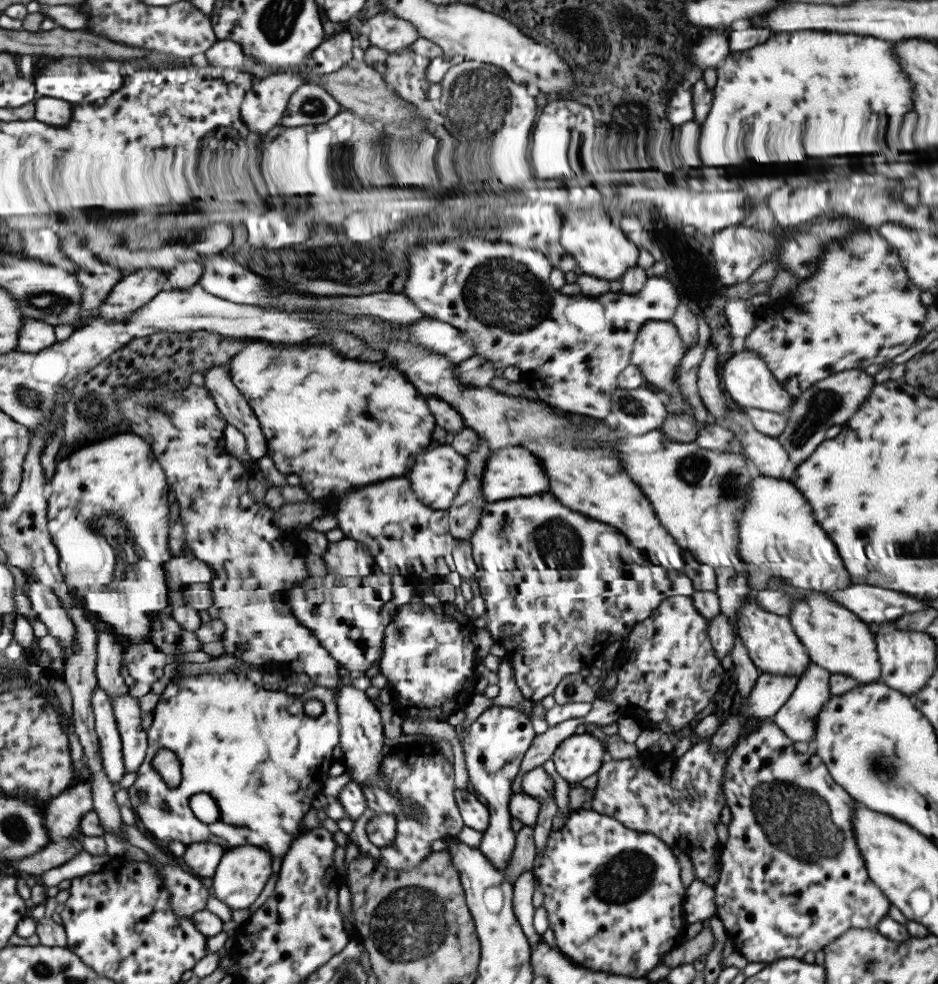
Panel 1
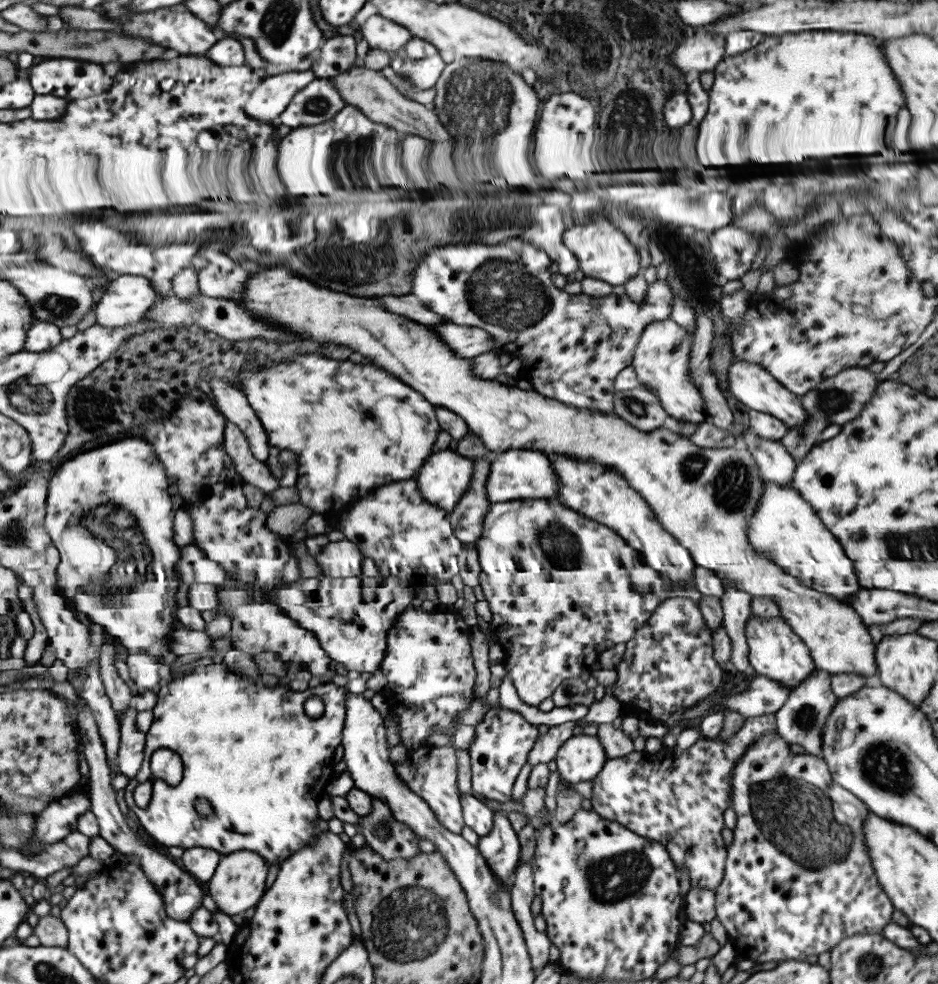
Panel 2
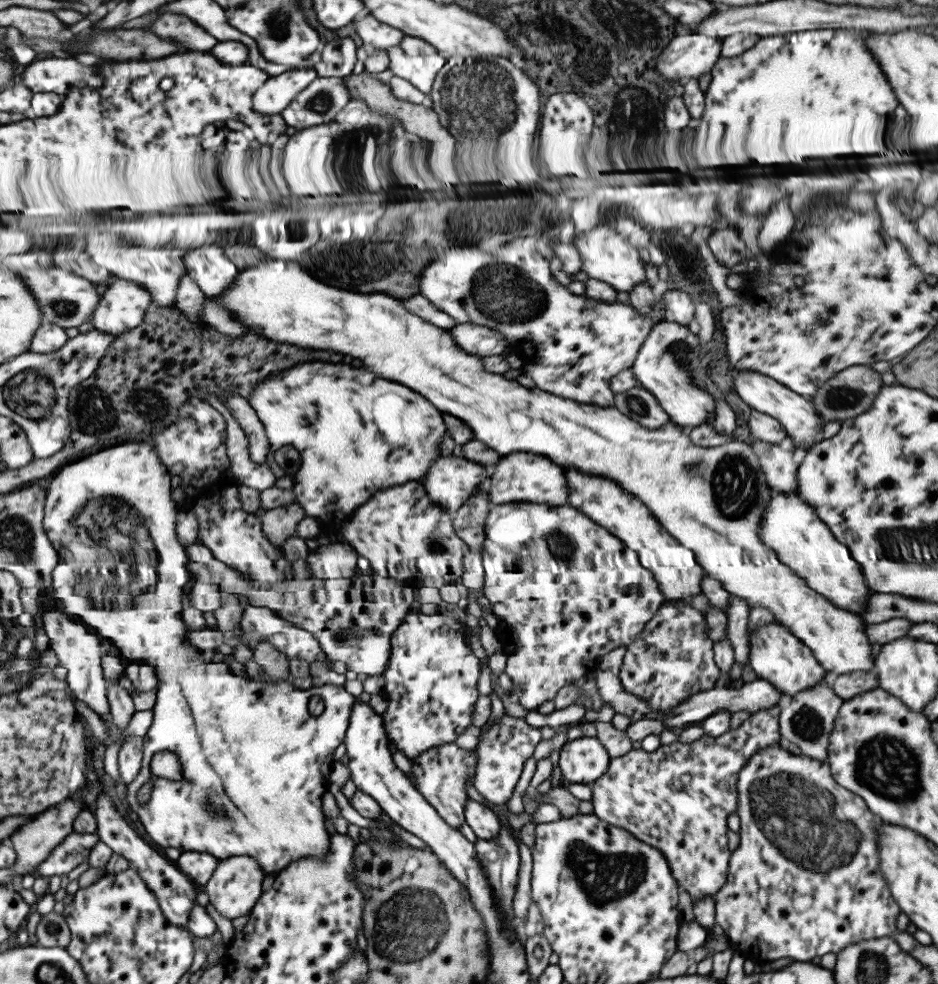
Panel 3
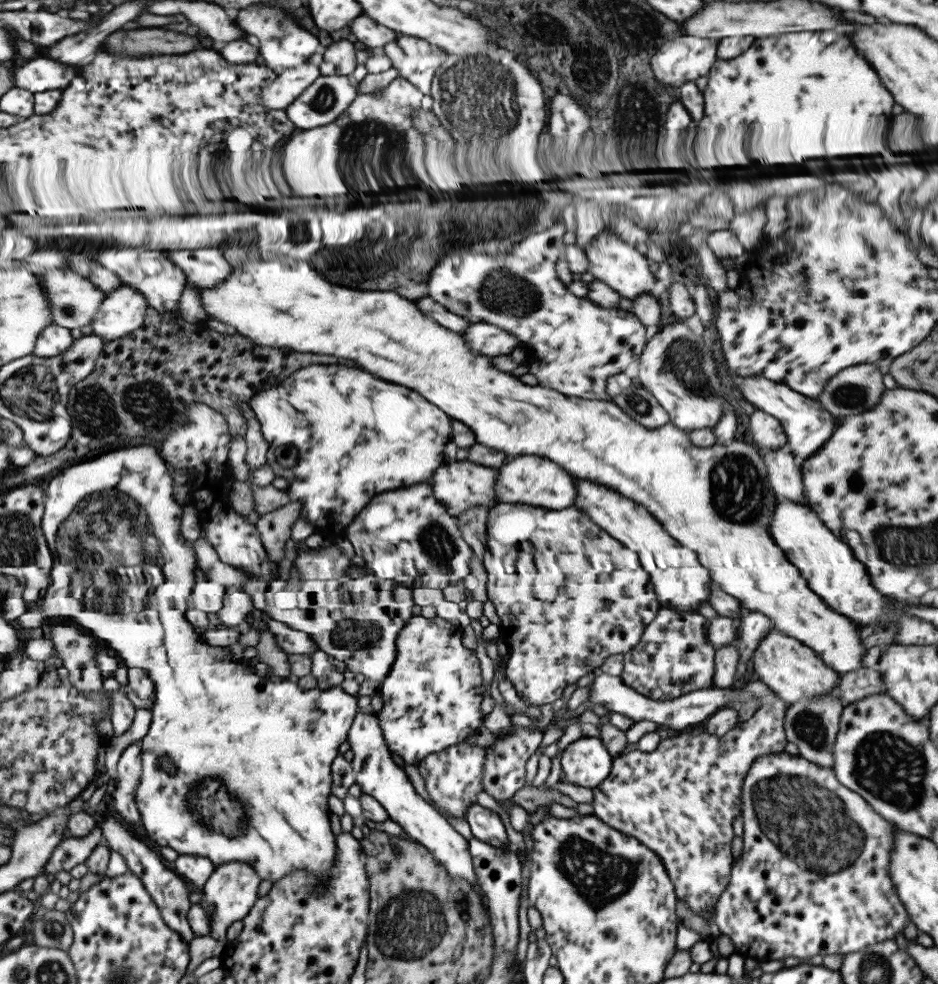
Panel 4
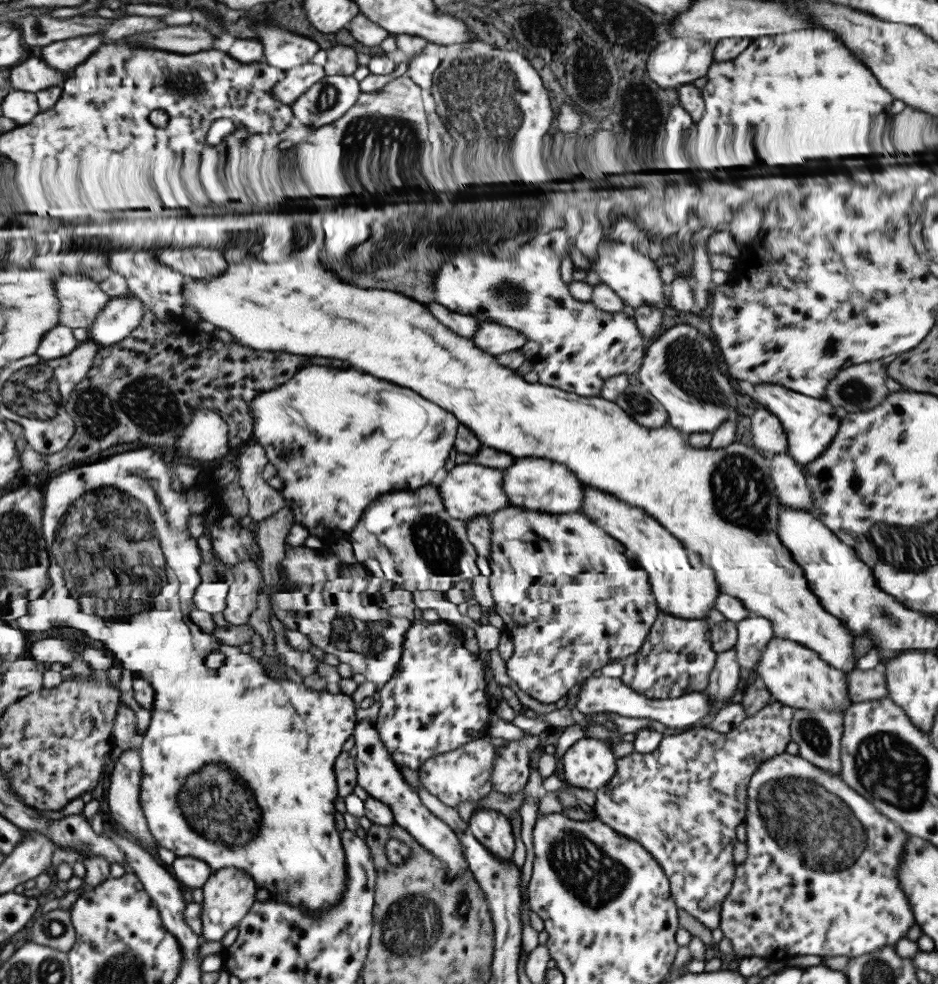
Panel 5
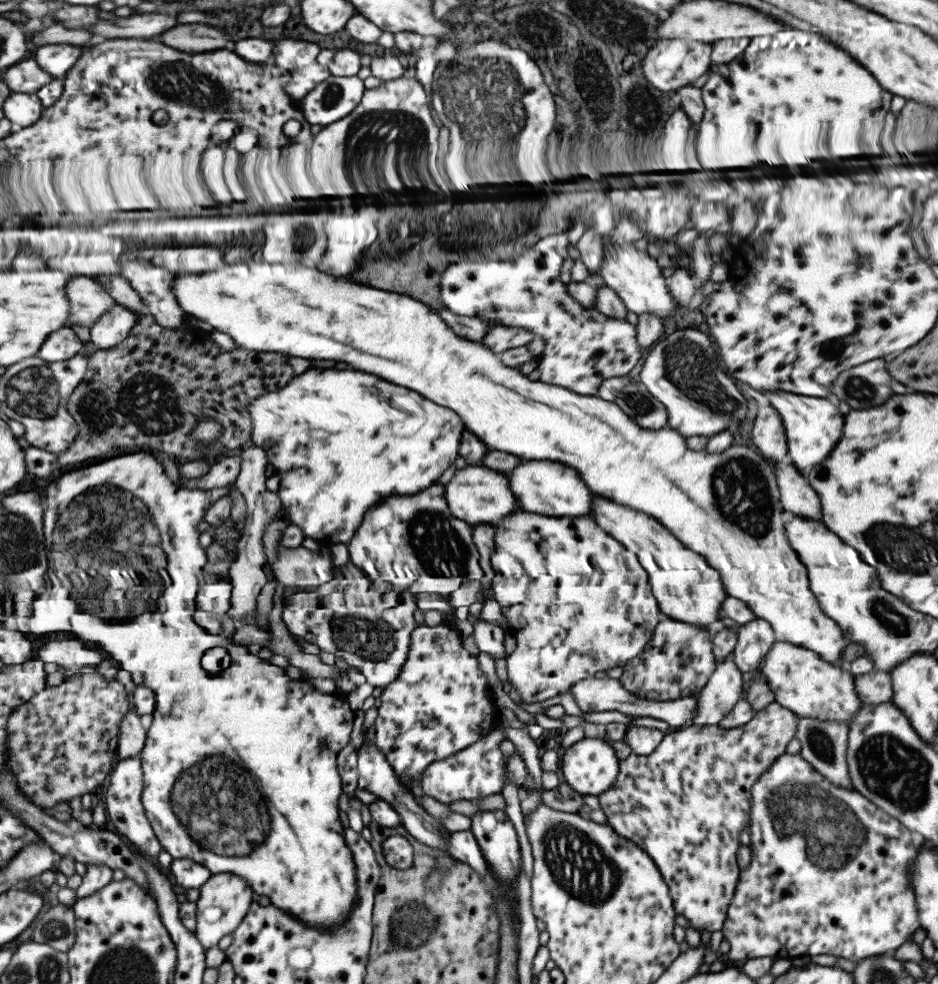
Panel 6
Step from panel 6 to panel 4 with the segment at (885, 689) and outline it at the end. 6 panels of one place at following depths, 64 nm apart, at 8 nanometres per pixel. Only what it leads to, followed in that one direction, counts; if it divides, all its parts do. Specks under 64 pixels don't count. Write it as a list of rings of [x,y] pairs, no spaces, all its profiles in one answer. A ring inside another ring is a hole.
[[[859,667],[857,670],[841,673],[839,684],[835,688],[835,696],[842,707],[850,703],[861,700],[871,694],[881,694],[884,692],[881,673],[877,667]]]

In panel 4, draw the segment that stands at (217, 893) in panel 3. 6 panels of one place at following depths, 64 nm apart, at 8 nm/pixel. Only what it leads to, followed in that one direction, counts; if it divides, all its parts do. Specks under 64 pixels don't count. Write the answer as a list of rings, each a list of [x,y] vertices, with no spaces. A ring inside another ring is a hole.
[[[228,861],[227,864],[214,867],[213,872],[201,887],[203,899],[209,904],[206,916],[211,931],[208,935],[213,940],[224,940],[225,930],[249,912],[249,909],[258,898],[257,886],[260,880],[261,878],[255,874],[255,870],[245,862]]]

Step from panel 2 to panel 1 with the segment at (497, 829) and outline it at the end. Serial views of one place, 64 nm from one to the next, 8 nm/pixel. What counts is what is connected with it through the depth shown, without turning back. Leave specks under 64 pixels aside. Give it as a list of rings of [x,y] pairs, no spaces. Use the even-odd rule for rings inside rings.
[[[491,706],[477,716],[461,742],[469,782],[475,792],[481,798],[485,798],[485,806],[489,811],[489,822],[482,832],[478,850],[491,862],[493,868],[501,872],[511,860],[515,847],[515,834],[511,830],[511,817],[508,811],[508,802],[512,795],[511,786],[520,770],[523,755],[535,736],[530,720],[519,710]]]

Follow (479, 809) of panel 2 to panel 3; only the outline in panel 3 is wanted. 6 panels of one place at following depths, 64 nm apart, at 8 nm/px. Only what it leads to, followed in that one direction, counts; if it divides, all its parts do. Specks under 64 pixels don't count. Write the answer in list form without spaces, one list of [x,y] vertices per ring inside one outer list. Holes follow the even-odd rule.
[[[467,798],[463,812],[464,822],[469,825],[477,840],[491,841],[498,836],[500,822],[489,807]]]

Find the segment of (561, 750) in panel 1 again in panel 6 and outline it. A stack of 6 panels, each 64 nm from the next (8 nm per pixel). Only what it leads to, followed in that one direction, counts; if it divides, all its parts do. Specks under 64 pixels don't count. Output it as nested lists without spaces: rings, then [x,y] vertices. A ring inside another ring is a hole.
[[[583,738],[579,742],[575,742],[565,749],[565,754],[561,758],[561,774],[565,783],[580,795],[599,796],[609,789],[613,782],[616,782],[619,760],[615,757],[615,754],[613,748],[605,740]]]

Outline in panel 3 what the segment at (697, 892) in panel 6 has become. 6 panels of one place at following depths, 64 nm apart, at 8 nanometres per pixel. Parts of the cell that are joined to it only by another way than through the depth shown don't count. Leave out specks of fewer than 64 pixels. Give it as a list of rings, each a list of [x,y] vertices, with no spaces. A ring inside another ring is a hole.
[[[779,704],[753,712],[738,728],[715,738],[702,735],[691,744],[681,744],[675,740],[671,744],[659,746],[651,753],[632,749],[620,757],[610,759],[607,771],[590,785],[592,813],[599,820],[627,830],[640,842],[659,850],[665,856],[669,872],[679,890],[687,892],[690,900],[701,900],[705,896],[714,898],[726,881],[730,856],[727,847],[727,816],[735,814],[737,810],[737,776],[755,752],[780,745],[778,717],[781,707],[782,704]]]

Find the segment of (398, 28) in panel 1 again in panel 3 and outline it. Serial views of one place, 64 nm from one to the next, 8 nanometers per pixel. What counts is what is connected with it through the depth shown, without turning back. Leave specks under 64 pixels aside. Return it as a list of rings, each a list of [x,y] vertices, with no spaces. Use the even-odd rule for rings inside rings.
[[[369,14],[357,20],[357,22],[353,22],[353,26],[355,34],[361,38],[363,46],[368,50],[385,51],[391,46],[399,46],[399,41],[405,35],[401,30],[383,24]]]

